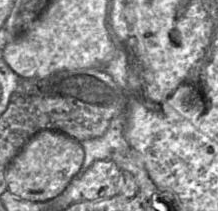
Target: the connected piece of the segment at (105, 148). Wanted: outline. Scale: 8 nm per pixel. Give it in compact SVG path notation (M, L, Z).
M125 114L113 118L105 133L97 138L84 140L84 160L80 171L85 171L96 160L110 160L114 151L127 151L130 145L124 137L126 128Z

